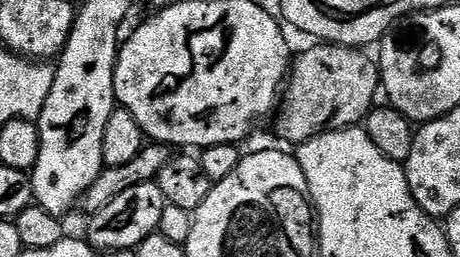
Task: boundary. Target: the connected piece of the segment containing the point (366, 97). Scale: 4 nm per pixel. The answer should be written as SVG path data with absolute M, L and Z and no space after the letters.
M313 44L298 58L296 55L287 75L287 97L276 115L278 136L300 144L328 130L356 127L374 109L373 97L379 94L378 63L365 54L351 46Z

